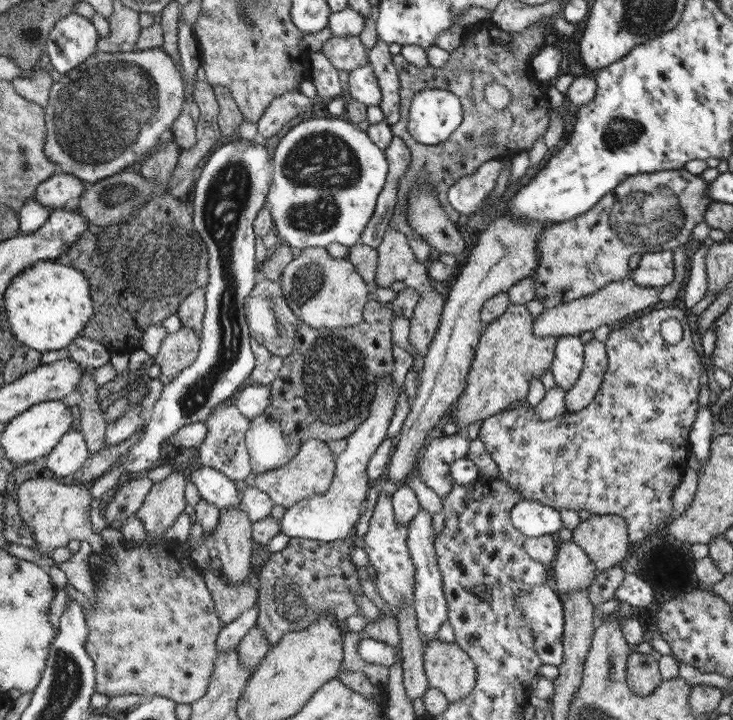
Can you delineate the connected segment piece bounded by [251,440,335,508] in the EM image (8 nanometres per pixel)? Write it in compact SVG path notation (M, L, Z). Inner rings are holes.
M307 440L289 464L281 466L279 470L271 470L271 472L253 476L251 486L265 492L273 504L283 504L285 508L289 508L293 504L299 504L299 500L303 498L325 494L331 486L333 476L335 476L335 460L327 444L323 440Z

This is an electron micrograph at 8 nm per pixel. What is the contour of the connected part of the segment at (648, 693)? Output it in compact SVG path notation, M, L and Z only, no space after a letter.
M629 654L629 692L637 698L651 698L659 684L663 680L657 662L647 654Z

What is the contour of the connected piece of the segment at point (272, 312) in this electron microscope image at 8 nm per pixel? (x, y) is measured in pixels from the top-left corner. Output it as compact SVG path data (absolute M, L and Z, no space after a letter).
M257 280L257 290L253 290L253 294L249 294L243 302L245 308L245 316L249 318L249 330L253 334L253 342L259 342L261 346L265 346L269 352L273 352L275 356L287 358L293 352L293 344L295 344L295 332L299 326L299 316L289 308L287 300L283 300L285 296L281 296L279 286L275 282Z

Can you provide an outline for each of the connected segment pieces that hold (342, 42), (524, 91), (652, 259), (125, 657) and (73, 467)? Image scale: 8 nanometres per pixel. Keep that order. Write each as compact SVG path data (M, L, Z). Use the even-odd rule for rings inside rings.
M333 36L323 44L321 52L337 70L351 72L369 66L369 52L359 36Z
M543 16L539 20L535 20L535 24L527 26L525 30L521 32L503 32L497 24L493 24L491 20L481 20L479 24L475 26L469 26L465 28L465 38L463 42L455 48L455 50L449 50L449 58L445 62L443 68L433 68L433 66L413 66L411 62L407 62L401 54L395 54L393 56L393 66L397 70L397 76L399 76L399 122L395 122L391 126L391 134L393 136L399 136L403 140L403 144L407 146L407 150L411 152L411 164L409 164L409 170L405 172L405 176L399 180L399 192L397 192L397 206L395 206L395 212L393 212L393 218L389 222L389 228L391 230L399 230L401 234L407 234L407 236L415 236L415 230L413 226L409 224L409 194L413 194L415 190L421 190L421 186L429 186L431 194L435 194L437 198L437 206L445 212L445 218L453 224L457 224L459 220L459 212L449 206L447 202L447 190L461 178L465 176L473 176L477 172L477 168L489 160L501 160L501 158L513 158L517 156L519 152L527 152L531 150L531 146L537 142L537 140L543 140L543 134L547 132L549 128L549 108L541 108L539 104L545 104L547 100L547 92L545 92L545 86L535 78L533 70L531 70L531 56L551 38L551 34L545 32L549 24L549 16ZM421 90L447 90L451 92L453 96L457 96L459 100L459 106L461 106L461 124L451 132L451 136L445 140L445 142L439 142L435 146L425 146L425 144L419 144L419 142L413 142L409 130L407 130L407 122L409 122L409 102L413 100L413 96ZM493 130L495 132L495 144L491 146L491 150L485 150L481 148L479 144L479 136L483 136L485 132Z
M651 252L639 256L635 270L631 272L631 280L639 288L663 288L673 282L673 256L671 252Z
M169 474L165 480L153 484L153 488L149 490L149 494L145 496L145 502L141 504L141 508L137 510L137 520L141 520L141 524L145 526L145 532L149 532L151 540L149 542L141 542L141 544L125 544L125 546L105 546L105 550L101 552L101 558L105 562L105 572L107 576L103 578L103 586L95 588L95 604L97 608L95 610L89 610L89 604L85 598L81 598L81 602L85 602L87 606L87 616L89 616L89 656L93 656L93 662L97 664L97 694L105 694L109 698L119 698L119 696L127 696L127 694L137 694L137 696L145 696L145 698L151 698L151 696L163 696L163 698L169 698L173 704L193 704L193 702L199 702L201 698L205 698L205 694L209 692L209 686L211 686L211 676L215 674L215 666L217 666L217 636L219 632L223 630L223 624L221 620L217 618L217 612L213 612L213 602L211 602L211 594L207 592L203 580L195 574L189 558L187 558L187 552L179 546L179 544L173 544L173 542L167 542L167 540L161 540L161 534L167 532L167 528L175 522L175 518L179 514L183 514L185 510L185 496L183 496L183 488L187 484L187 478L183 474Z
M69 432L45 458L45 464L53 472L53 476L69 476L75 474L87 462L89 450L79 432Z

